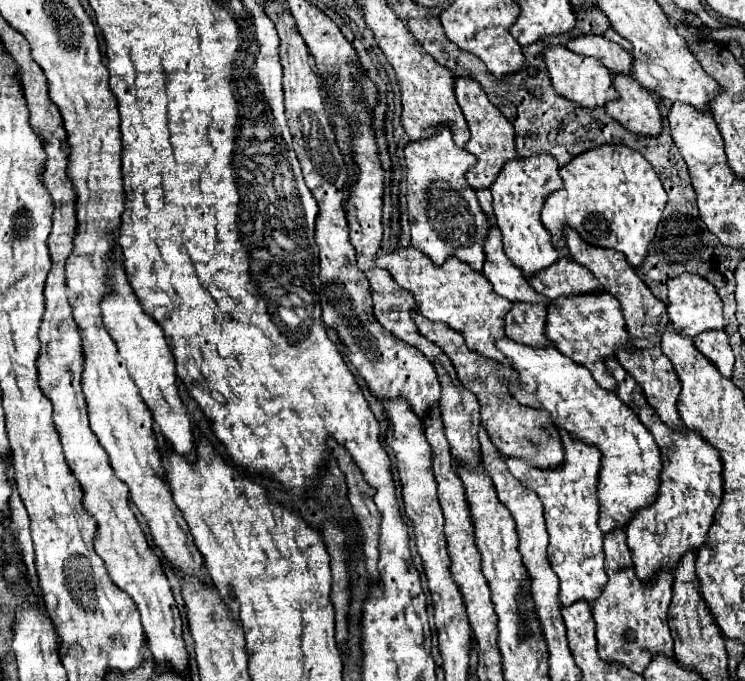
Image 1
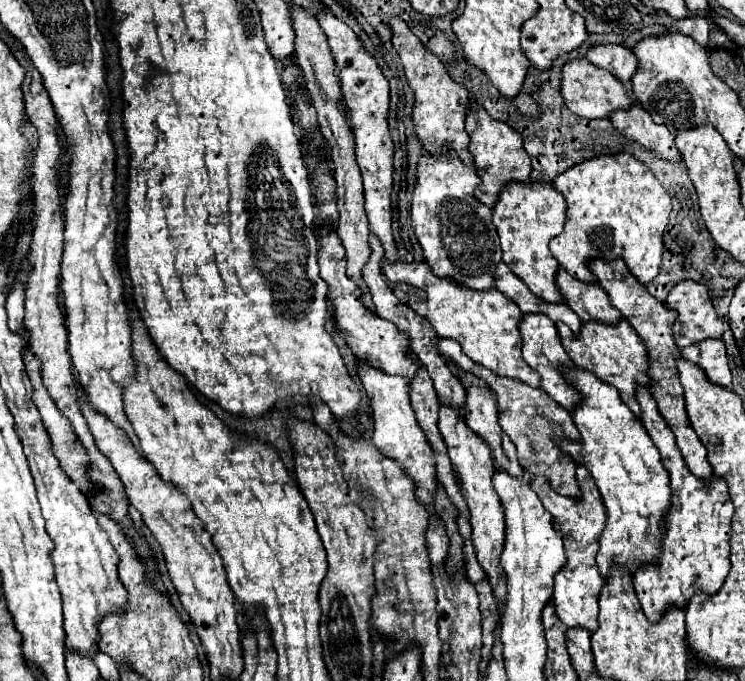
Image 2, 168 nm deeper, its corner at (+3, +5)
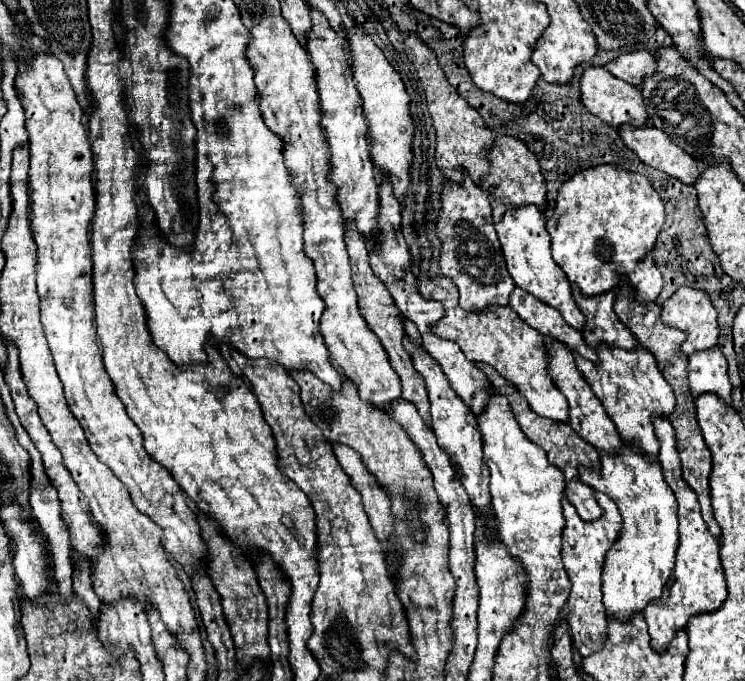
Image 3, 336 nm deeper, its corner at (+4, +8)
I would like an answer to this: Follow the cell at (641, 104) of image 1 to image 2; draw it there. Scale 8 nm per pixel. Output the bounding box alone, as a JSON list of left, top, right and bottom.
[611,105,681,163]

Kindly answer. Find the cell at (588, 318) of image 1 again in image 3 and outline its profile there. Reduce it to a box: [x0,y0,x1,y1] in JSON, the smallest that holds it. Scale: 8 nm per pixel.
[574,342,676,456]

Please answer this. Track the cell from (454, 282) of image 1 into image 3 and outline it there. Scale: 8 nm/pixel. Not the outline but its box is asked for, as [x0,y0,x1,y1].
[418,276,568,422]

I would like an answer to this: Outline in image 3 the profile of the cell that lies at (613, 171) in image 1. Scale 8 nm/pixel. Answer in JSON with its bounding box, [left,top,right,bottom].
[548,164,664,302]

